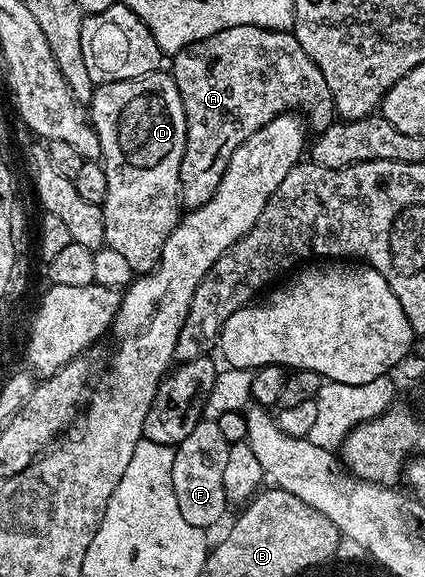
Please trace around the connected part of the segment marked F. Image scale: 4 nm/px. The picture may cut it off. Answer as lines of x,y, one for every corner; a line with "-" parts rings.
200,418
193,426
193,431
182,442
174,445
173,494
177,494
181,518
185,518
189,526
211,530
226,514
229,501
225,494
223,478
230,449
231,445
221,434
214,418

